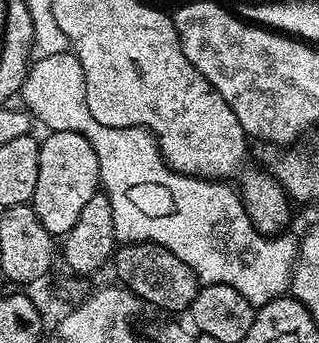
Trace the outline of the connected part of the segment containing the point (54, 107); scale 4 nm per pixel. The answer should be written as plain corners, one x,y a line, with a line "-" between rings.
70,50
65,53
39,55
28,66
27,76
21,92
22,106
30,111
36,120
47,126
48,132
72,131
81,133
93,145
99,162
99,182
102,194
109,197
113,207
113,229
116,240
124,243
156,243
169,253
181,257
185,265
199,279
200,284
229,285
237,289
245,301
258,309
269,301
282,299
291,286
291,271
295,268
295,258
299,252
299,239
296,236
280,233
274,237
262,235
249,221
247,210
239,192
230,182
214,179
199,179
195,175
183,175
173,171
163,162
163,154
154,135
145,127
110,127
101,125
89,113
85,101
85,77
79,59

